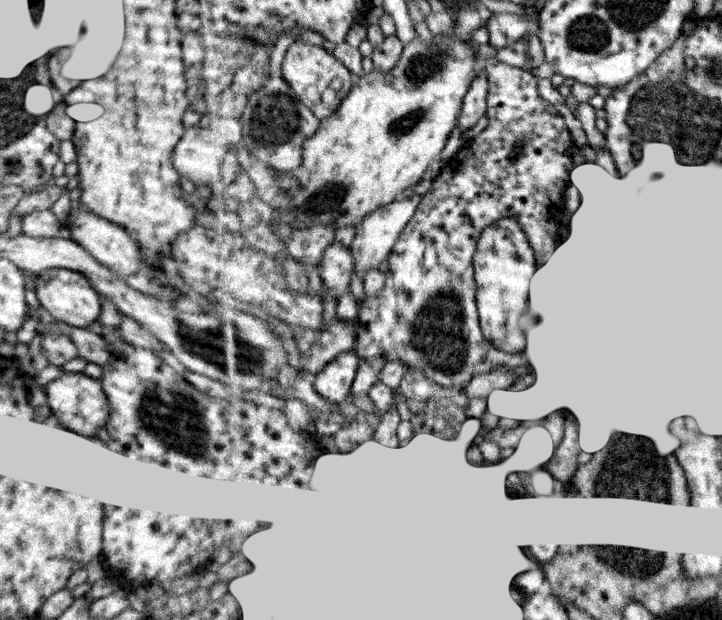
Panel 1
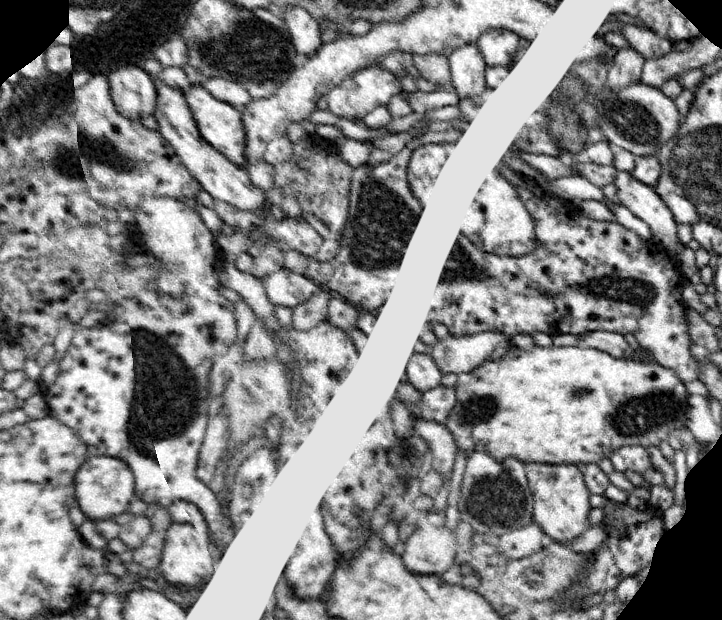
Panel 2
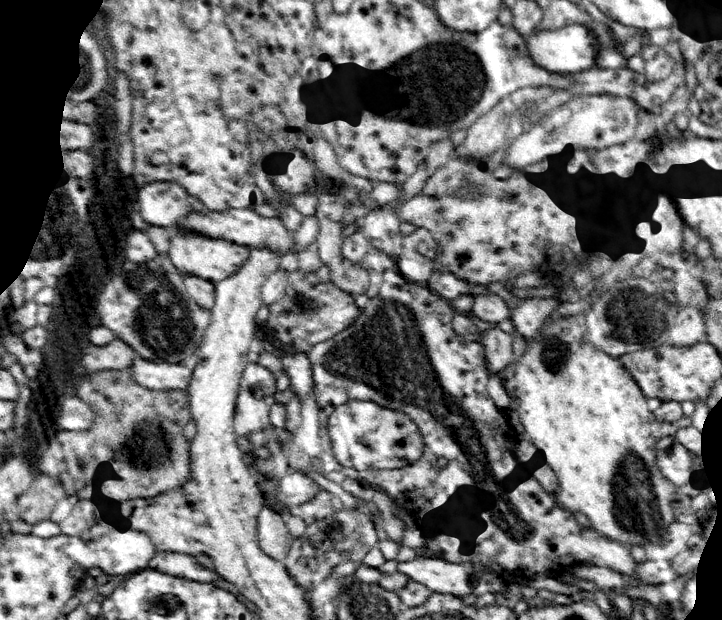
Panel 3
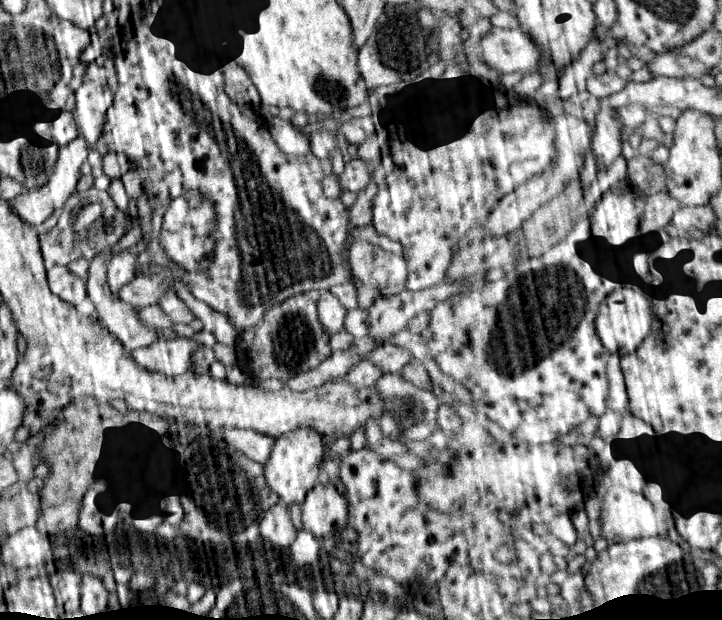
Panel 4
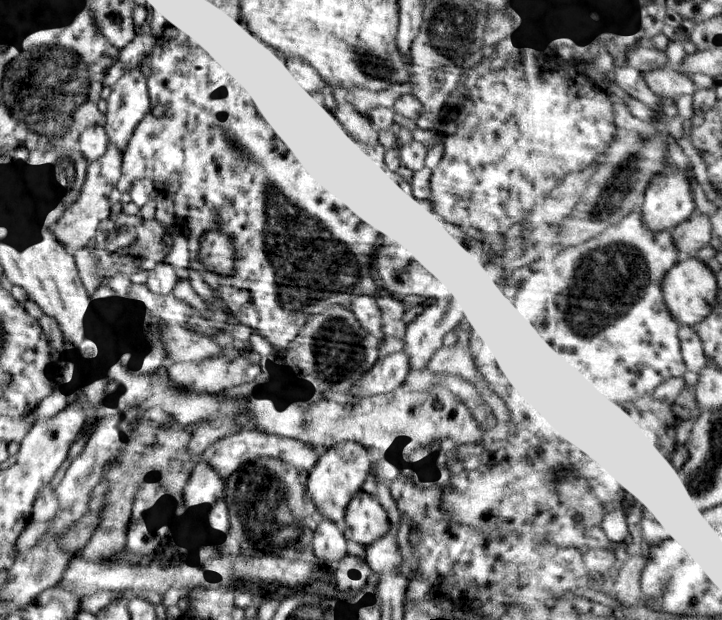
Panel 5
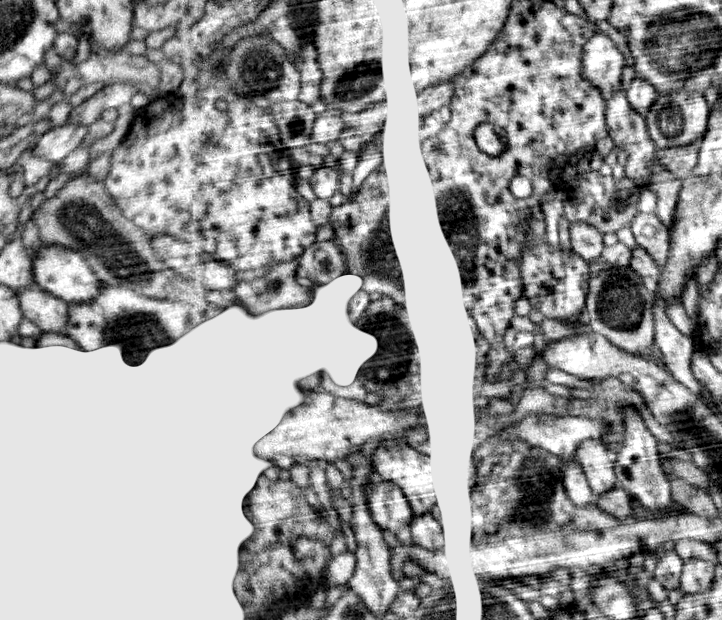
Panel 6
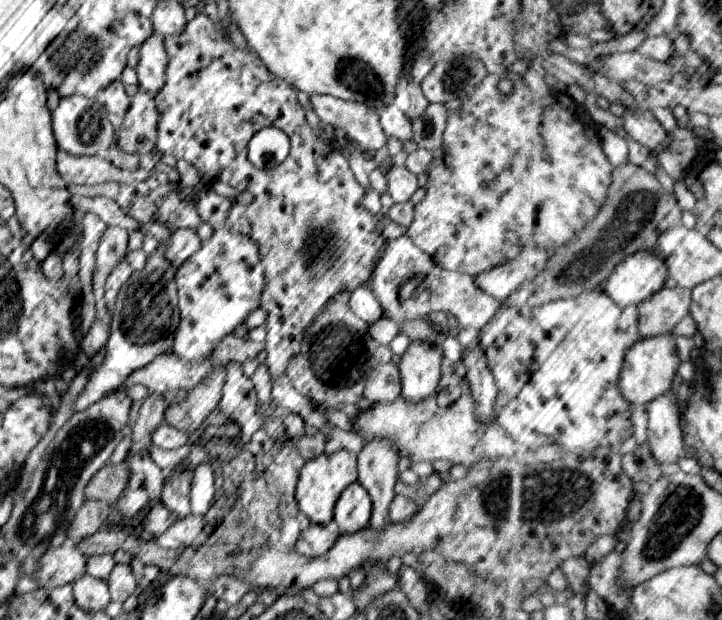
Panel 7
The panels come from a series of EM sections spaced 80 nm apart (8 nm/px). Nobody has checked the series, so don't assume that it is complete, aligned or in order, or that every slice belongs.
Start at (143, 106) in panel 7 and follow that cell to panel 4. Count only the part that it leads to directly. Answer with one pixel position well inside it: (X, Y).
(35, 207)

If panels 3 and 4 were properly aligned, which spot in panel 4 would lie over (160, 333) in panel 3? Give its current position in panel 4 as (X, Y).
(205, 469)

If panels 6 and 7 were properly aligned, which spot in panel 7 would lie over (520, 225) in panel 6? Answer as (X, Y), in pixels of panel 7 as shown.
(247, 237)

